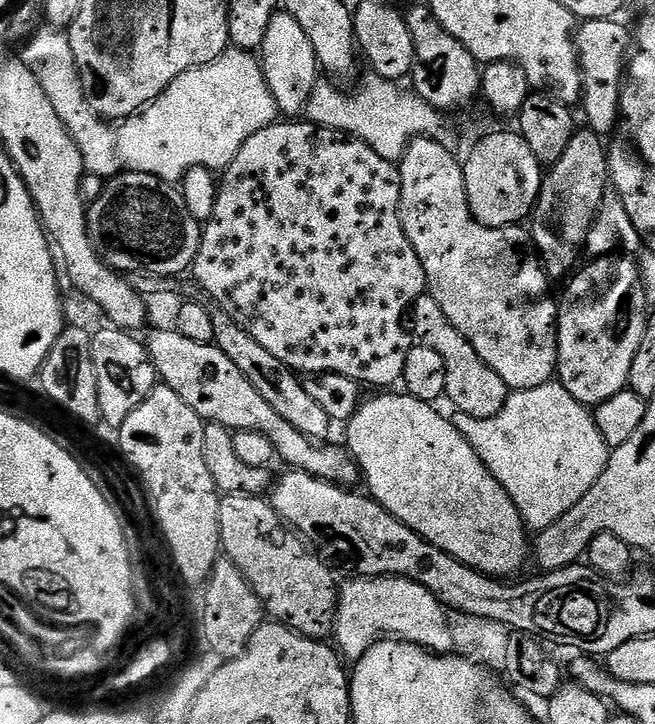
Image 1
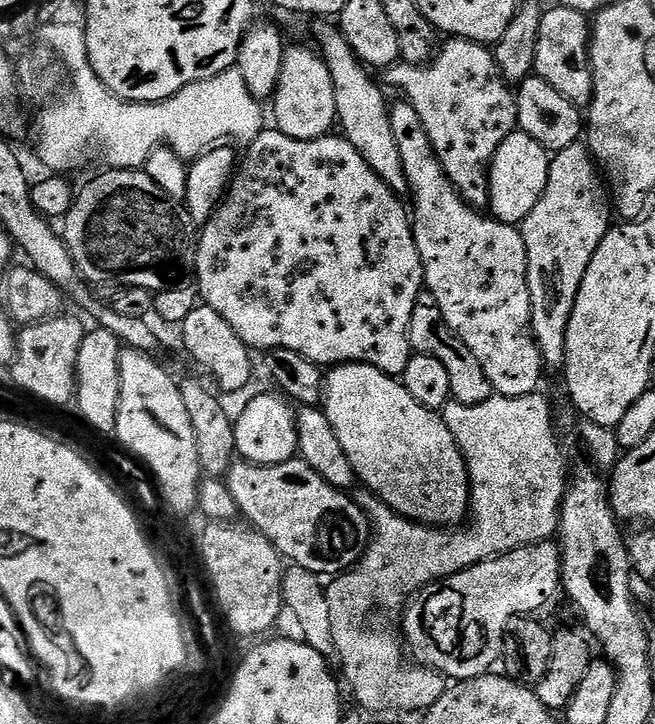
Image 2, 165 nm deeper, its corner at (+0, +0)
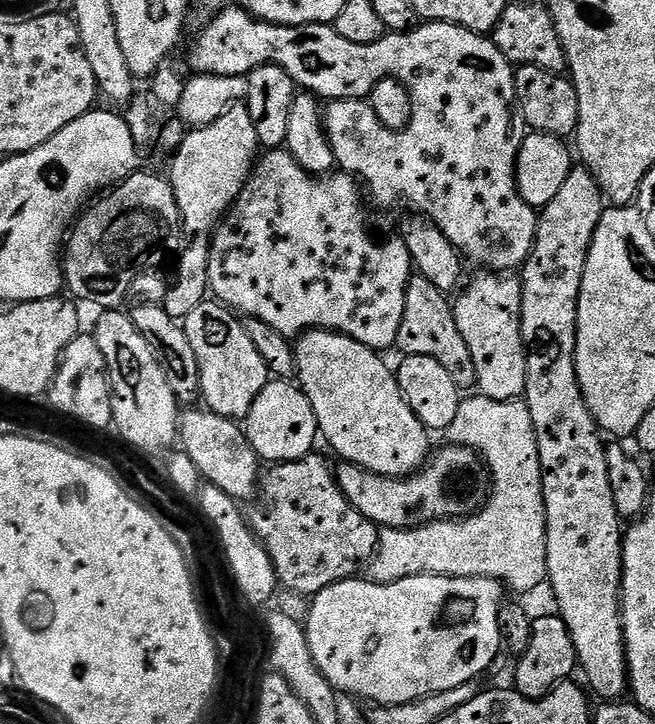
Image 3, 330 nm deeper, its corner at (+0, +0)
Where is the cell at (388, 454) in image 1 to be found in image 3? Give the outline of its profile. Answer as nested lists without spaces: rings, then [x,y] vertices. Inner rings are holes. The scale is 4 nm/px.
[[[323,330],[305,332],[294,347],[298,383],[314,406],[319,435],[328,439],[341,461],[397,478],[411,476],[428,463],[429,429],[410,410],[395,371],[388,369],[381,353],[341,332]]]

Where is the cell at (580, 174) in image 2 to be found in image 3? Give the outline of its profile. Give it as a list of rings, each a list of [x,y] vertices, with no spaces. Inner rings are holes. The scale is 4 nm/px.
[[[573,166],[570,178],[566,178],[558,195],[545,208],[539,209],[534,246],[520,276],[520,325],[524,346],[528,349],[526,390],[522,399],[528,405],[530,418],[534,422],[534,434],[538,438],[538,458],[546,506],[546,584],[552,587],[549,588],[550,595],[558,598],[559,615],[570,630],[570,638],[574,638],[578,668],[581,673],[584,671],[588,679],[587,687],[593,693],[596,691],[601,701],[616,702],[630,688],[620,590],[624,581],[624,532],[620,515],[614,506],[614,493],[610,491],[610,474],[606,474],[606,444],[600,441],[601,430],[582,398],[576,373],[576,323],[582,274],[586,270],[586,258],[590,254],[590,246],[594,242],[594,234],[605,207],[606,197],[594,174],[590,174],[583,166]]]

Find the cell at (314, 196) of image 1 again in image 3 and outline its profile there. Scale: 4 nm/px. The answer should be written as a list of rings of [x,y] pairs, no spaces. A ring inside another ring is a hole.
[[[268,150],[257,159],[252,177],[238,194],[223,220],[212,233],[212,249],[210,250],[210,274],[208,286],[211,295],[219,303],[241,317],[253,316],[266,326],[274,326],[278,334],[289,338],[299,338],[305,332],[323,330],[325,332],[341,332],[344,336],[362,342],[362,346],[370,346],[376,352],[383,353],[384,348],[392,348],[398,338],[398,330],[402,326],[402,314],[406,310],[406,290],[408,282],[414,275],[414,265],[410,258],[410,250],[406,250],[403,239],[375,240],[368,229],[368,212],[364,209],[364,196],[361,185],[355,176],[348,175],[343,170],[333,171],[321,178],[319,175],[307,172],[286,150]]]

